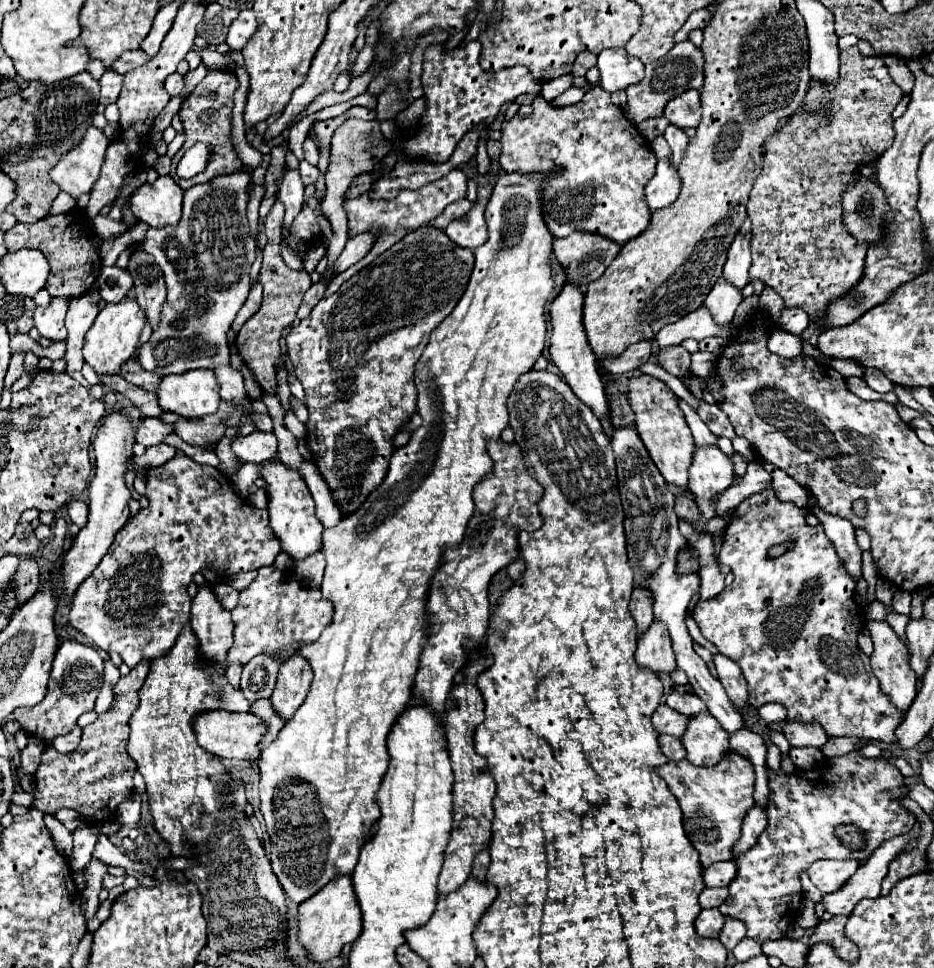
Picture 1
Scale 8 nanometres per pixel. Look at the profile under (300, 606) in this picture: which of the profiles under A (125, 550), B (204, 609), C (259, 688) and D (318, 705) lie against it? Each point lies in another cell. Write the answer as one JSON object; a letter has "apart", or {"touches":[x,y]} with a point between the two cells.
{"A":{"touches":[264,566]},"B":{"touches":[233,636]},"C":{"touches":[263,653]},"D":{"touches":[329,623]}}

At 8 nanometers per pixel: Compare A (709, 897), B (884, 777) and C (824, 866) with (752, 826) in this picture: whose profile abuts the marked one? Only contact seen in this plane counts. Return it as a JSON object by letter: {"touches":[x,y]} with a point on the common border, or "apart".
{"A":"apart","B":{"touches":[758,836]},"C":"apart"}

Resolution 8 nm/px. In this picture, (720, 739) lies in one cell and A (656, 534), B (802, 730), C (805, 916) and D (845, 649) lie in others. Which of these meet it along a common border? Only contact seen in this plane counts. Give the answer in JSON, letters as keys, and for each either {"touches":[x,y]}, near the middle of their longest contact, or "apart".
{"A":{"touches":[718,722]},"B":"apart","C":"apart","D":"apart"}

